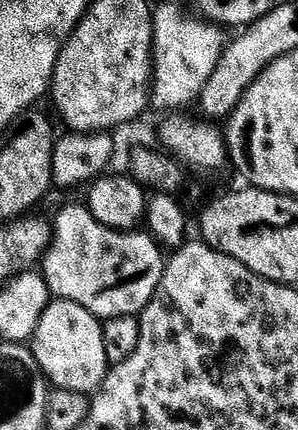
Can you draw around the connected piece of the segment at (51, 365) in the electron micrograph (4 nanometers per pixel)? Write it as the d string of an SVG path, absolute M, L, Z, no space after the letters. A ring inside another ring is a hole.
M54 298L46 304L33 324L32 343L32 362L38 372L42 371L54 383L54 388L74 393L94 390L98 378L97 362L103 359L99 350L99 320L96 315L83 309L83 305Z

